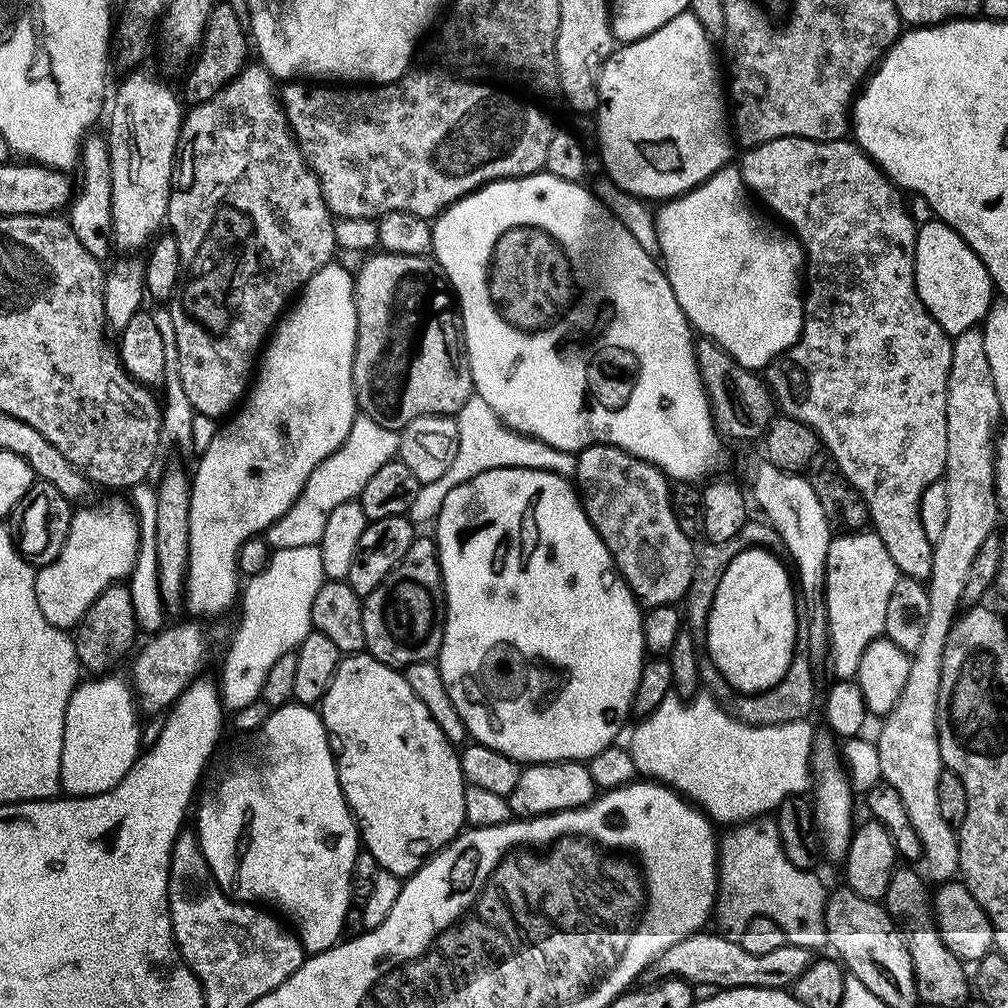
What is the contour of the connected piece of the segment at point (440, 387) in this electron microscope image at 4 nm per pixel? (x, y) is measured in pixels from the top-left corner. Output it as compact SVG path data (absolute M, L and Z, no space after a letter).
M383 250L377 251L377 256L372 256L363 261L354 272L354 291L356 293L356 349L352 359L352 392L356 396L356 403L363 415L374 418L378 426L395 428L397 430L406 427L414 418L419 416L450 416L462 410L462 406L472 394L472 371L468 365L468 353L464 350L462 328L460 323L460 309L452 284L448 281L448 275L443 268L436 263L431 255L407 256L406 254L390 253Z

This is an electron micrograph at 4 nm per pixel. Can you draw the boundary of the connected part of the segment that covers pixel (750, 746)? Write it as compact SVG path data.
M669 694L666 698L662 698L661 704L659 704L654 711L643 717L639 723L640 725L633 730L632 737L626 741L628 753L634 762L637 773L639 773L641 777L667 784L668 787L676 789L681 796L695 804L709 820L715 822L717 825L728 824L727 826L735 826L755 821L757 818L771 813L787 796L798 796L807 793L807 788L809 791L809 789L813 787L814 747L812 748L812 743L816 740L816 732L811 728L811 723L809 723L808 720L786 722L785 724L779 724L778 726L754 726L753 724L742 722L737 716L731 716L726 709L721 708L720 703L717 702L713 696L697 694L693 696L692 699L685 701L681 696Z

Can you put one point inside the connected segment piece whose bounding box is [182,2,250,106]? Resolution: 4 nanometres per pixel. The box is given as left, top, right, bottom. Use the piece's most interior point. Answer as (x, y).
(223, 52)

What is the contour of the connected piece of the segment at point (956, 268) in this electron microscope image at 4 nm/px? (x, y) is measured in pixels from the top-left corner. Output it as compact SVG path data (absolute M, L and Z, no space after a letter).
M933 218L917 227L914 278L922 306L926 306L934 322L953 338L977 327L994 303L992 275L975 250L942 220Z

